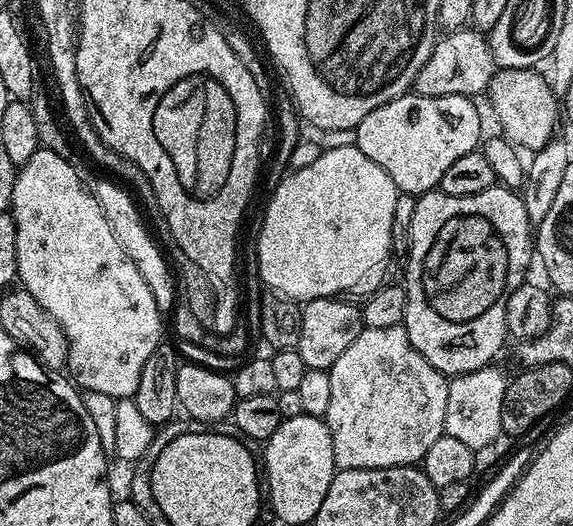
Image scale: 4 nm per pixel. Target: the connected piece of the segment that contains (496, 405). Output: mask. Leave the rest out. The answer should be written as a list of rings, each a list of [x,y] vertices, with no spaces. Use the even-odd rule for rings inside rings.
[[[489,365],[482,369],[474,369],[470,373],[454,375],[448,379],[448,392],[446,393],[446,421],[444,434],[455,437],[456,440],[470,445],[474,452],[483,452],[483,447],[488,447],[496,438],[502,435],[502,397],[506,397],[509,376],[503,375],[496,365]]]

